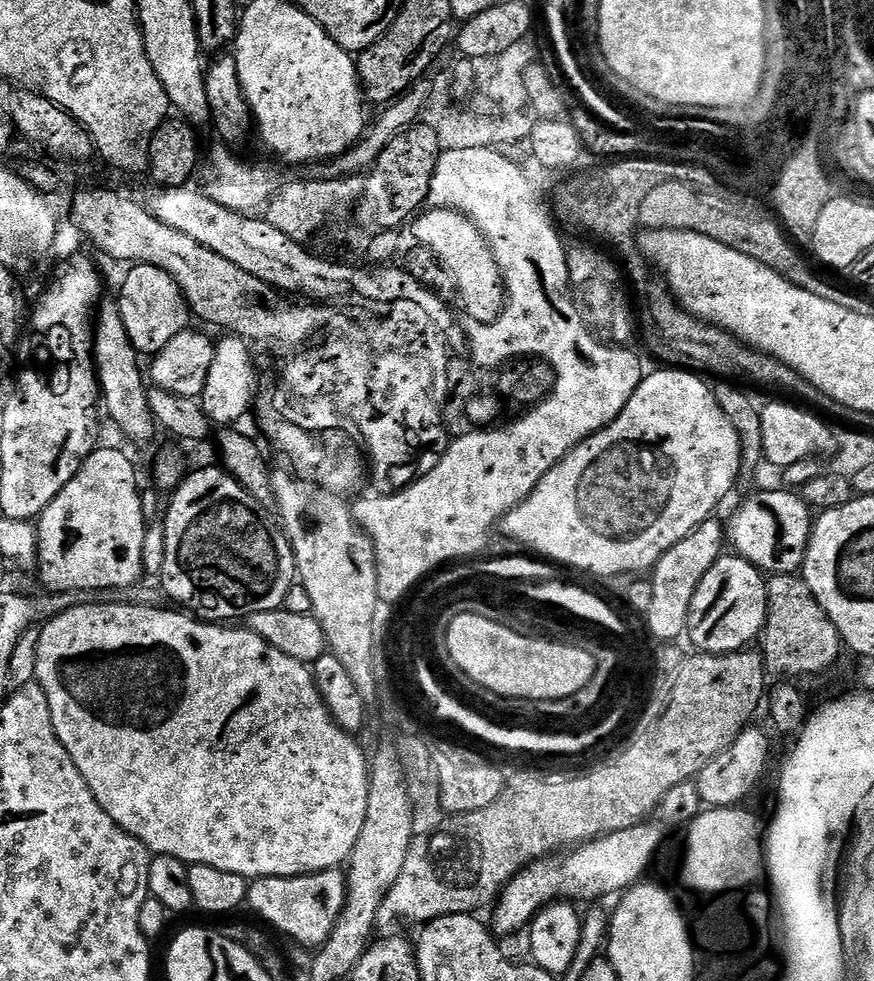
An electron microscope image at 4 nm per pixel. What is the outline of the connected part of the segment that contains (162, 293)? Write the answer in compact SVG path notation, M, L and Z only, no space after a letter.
M137 264L127 271L128 277L120 288L120 296L118 295L122 322L137 353L151 358L163 350L170 338L178 338L178 334L186 331L189 327L190 309L184 301L182 290L174 282L174 278L166 274L166 270L158 270L158 266Z

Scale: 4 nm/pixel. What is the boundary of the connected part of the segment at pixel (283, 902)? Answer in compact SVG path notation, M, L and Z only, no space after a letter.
M331 868L309 876L266 876L262 880L251 881L246 904L282 935L315 950L330 938L334 922L338 922L338 914L342 914L347 893L345 873Z

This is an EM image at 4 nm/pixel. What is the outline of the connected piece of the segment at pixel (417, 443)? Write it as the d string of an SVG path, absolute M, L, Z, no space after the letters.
M372 424L359 432L370 467L370 480L377 495L392 495L407 488L434 470L450 443L449 431L442 427L435 436L384 436L384 424Z

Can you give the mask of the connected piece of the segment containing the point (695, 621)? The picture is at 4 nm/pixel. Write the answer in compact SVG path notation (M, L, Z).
M724 554L706 570L702 582L698 582L698 590L694 590L686 640L700 654L721 656L727 652L743 652L761 639L767 617L765 573L737 554Z

